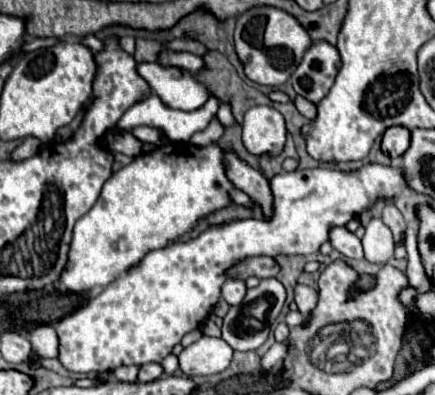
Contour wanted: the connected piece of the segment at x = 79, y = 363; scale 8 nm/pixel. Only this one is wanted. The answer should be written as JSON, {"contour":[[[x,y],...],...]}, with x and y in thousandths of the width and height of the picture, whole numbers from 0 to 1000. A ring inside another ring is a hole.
{"contour":[[[844,415],[821,435],[779,435],[756,420],[646,435],[618,463],[628,486],[628,537],[618,552],[563,552],[494,567],[471,577],[453,603],[347,633],[315,673],[264,704],[228,749],[209,754],[195,775],[136,810],[126,825],[136,856],[136,916],[177,947],[260,942],[287,922],[324,927],[338,916],[370,916],[384,896],[393,896],[398,876],[411,871],[430,841],[457,830],[462,815],[485,795],[490,775],[508,754],[508,724],[522,709],[526,678],[577,648],[720,643],[743,613],[756,608],[761,572],[793,572],[816,542],[839,537],[871,496],[913,496],[931,476],[926,435],[876,415]]]}

